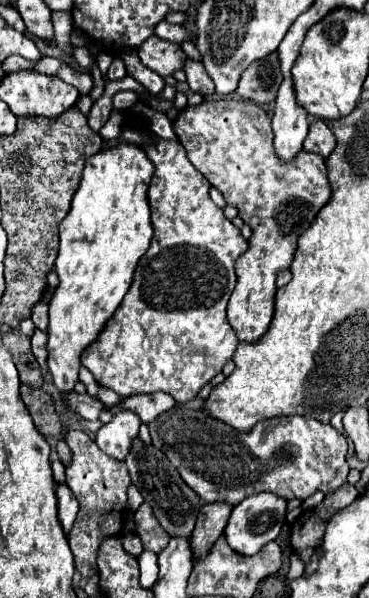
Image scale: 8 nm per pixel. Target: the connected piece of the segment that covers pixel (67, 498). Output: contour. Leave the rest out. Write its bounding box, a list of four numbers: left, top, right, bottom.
[57,484,79,534]

